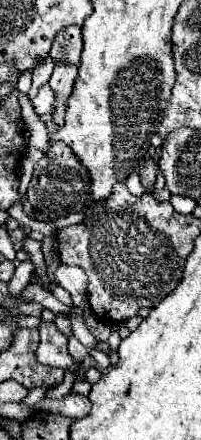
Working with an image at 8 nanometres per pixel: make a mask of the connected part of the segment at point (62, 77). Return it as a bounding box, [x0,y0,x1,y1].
[49,63,77,125]

